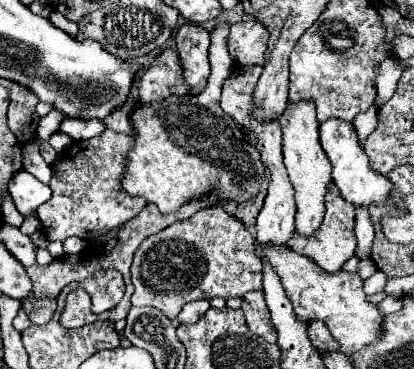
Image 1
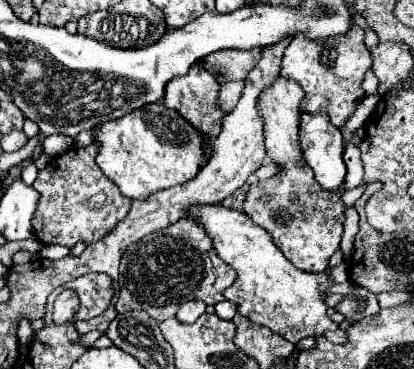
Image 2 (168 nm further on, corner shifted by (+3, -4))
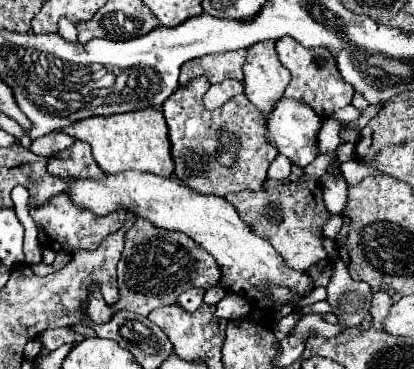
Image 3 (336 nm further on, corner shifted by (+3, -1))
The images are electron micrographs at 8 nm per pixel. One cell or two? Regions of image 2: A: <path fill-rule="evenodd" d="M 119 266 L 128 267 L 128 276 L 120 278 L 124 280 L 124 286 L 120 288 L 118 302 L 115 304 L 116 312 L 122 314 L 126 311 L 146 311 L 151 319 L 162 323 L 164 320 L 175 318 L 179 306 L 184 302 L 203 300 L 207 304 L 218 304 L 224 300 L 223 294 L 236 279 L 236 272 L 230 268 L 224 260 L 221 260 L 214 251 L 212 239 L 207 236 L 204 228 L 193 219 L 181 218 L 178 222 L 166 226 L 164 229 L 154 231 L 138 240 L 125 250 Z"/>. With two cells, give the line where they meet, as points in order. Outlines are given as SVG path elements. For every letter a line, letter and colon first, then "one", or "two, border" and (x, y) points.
A: one

